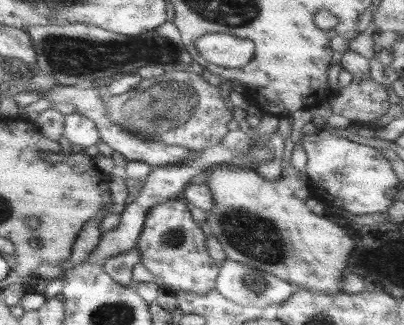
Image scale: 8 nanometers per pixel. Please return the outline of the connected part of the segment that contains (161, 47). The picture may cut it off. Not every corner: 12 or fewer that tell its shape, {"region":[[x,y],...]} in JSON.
{"region":[[72,23],[23,29],[40,81],[80,86],[164,71],[201,75],[175,24],[124,36]]}

